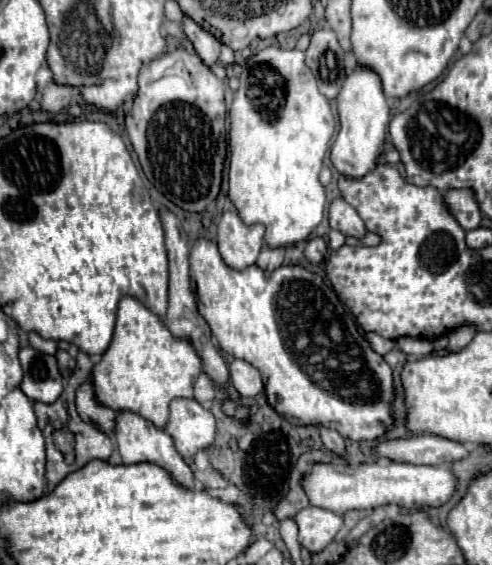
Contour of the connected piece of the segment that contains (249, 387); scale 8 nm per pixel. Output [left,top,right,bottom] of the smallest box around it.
[229,360,263,396]

